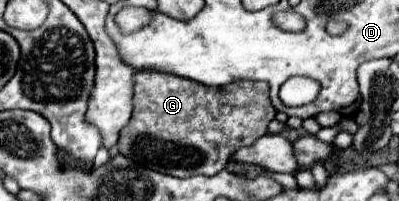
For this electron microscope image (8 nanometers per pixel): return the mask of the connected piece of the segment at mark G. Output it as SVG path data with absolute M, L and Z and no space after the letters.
M155 71L137 73L133 81L133 117L121 131L119 153L139 165L145 165L147 169L175 177L219 173L225 169L231 153L235 153L239 147L249 147L263 137L269 121L273 121L277 115L269 99L269 85L263 81L237 81L225 87L207 87Z

